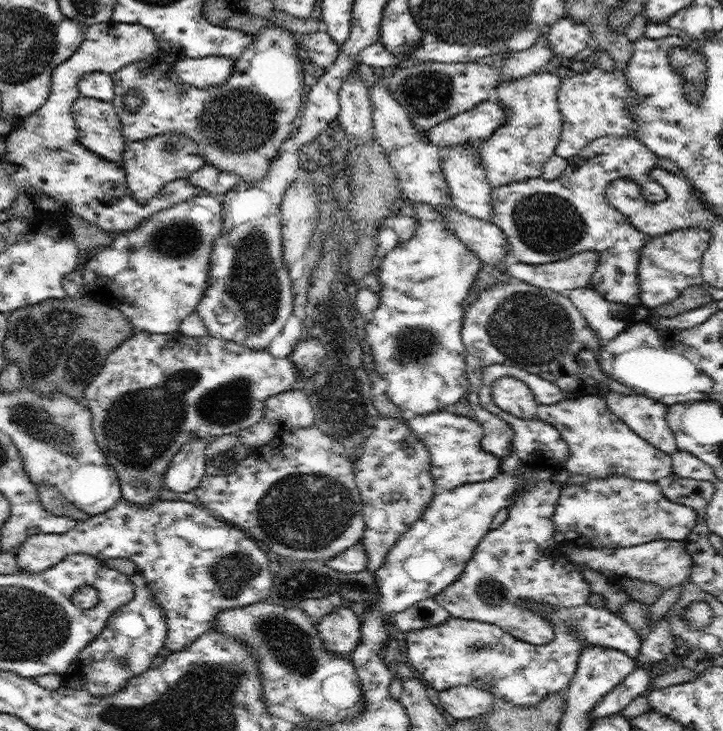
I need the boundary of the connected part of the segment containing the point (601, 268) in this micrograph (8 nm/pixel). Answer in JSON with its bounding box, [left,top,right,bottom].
[490,136,668,306]

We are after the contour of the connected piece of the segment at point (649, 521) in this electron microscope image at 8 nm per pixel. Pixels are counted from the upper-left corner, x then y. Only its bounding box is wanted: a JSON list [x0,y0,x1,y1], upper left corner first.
[553,474,697,548]

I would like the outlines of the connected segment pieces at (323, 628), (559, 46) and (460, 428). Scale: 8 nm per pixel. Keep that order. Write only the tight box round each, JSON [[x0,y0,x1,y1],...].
[[316,605,361,657],[546,15,592,56],[407,409,499,489]]

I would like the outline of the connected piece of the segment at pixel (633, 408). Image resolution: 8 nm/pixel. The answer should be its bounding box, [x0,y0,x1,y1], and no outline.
[602,392,677,455]

